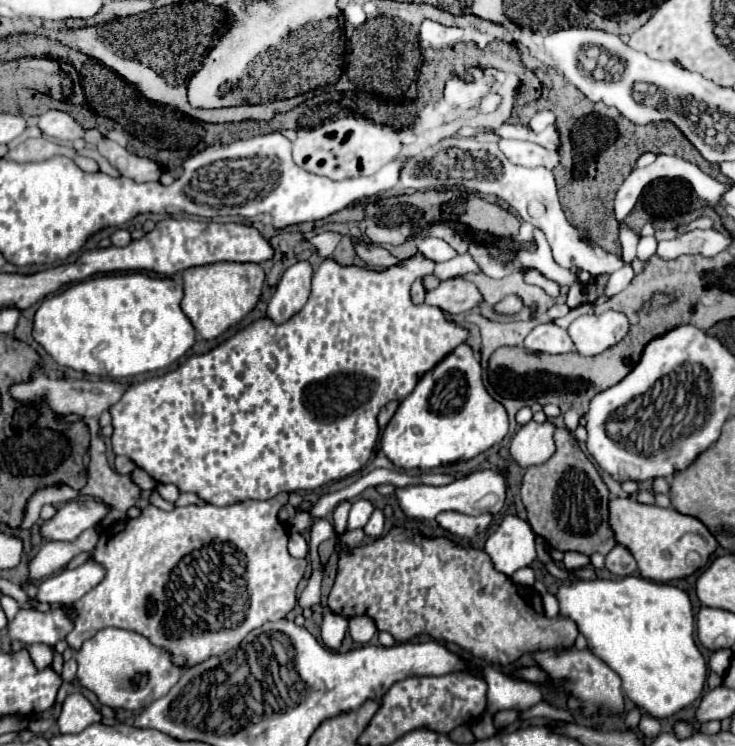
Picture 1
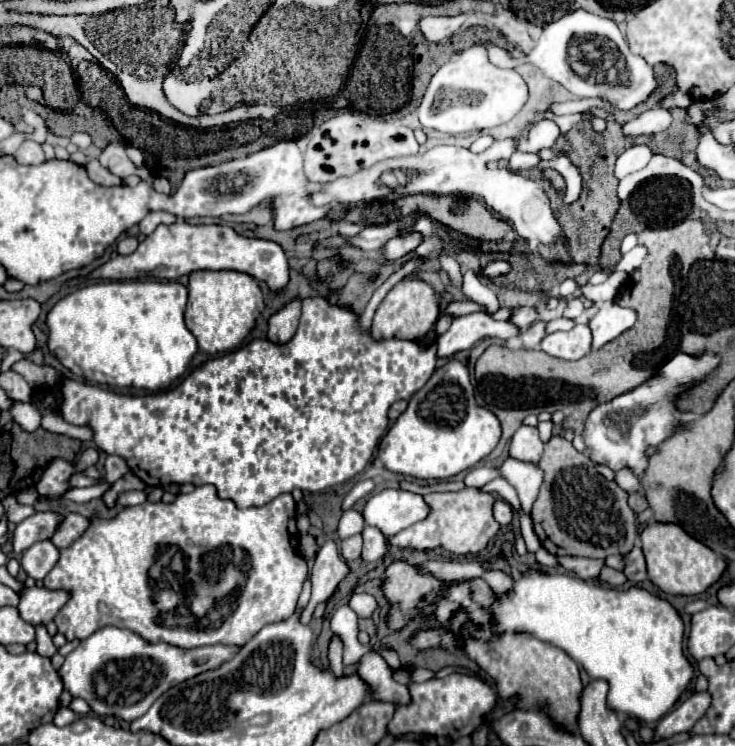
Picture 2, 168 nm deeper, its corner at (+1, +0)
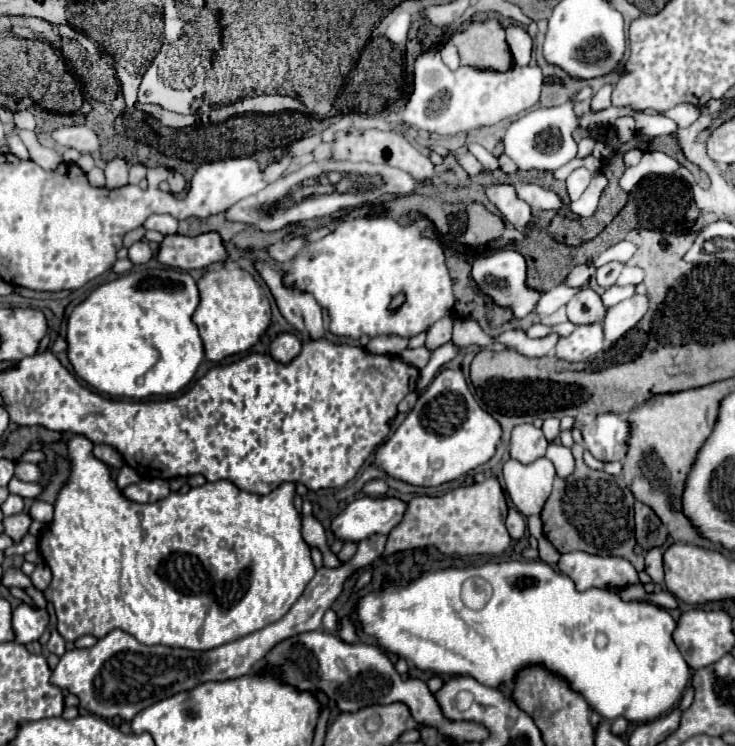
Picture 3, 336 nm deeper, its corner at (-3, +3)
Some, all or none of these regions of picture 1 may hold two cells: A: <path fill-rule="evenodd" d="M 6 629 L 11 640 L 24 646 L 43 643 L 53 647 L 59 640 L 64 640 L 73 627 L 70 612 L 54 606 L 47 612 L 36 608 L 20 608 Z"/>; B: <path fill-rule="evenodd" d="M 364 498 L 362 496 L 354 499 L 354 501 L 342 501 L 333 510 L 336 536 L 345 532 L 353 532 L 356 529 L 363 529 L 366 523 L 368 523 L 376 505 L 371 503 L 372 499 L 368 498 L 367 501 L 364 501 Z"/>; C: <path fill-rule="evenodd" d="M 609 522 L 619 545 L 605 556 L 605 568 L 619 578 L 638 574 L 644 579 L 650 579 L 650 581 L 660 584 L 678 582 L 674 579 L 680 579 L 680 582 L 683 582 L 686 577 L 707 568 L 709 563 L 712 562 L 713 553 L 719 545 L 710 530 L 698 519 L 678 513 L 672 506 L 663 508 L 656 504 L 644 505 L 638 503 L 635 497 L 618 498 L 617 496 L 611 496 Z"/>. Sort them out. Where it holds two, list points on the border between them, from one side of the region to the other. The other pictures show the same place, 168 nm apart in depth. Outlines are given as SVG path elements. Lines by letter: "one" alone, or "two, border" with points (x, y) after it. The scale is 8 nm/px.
A: one
B: two, border (352, 501), (345, 522), (345, 531)
C: two, border (619, 545), (621, 544), (629, 550), (636, 561), (638, 573)

